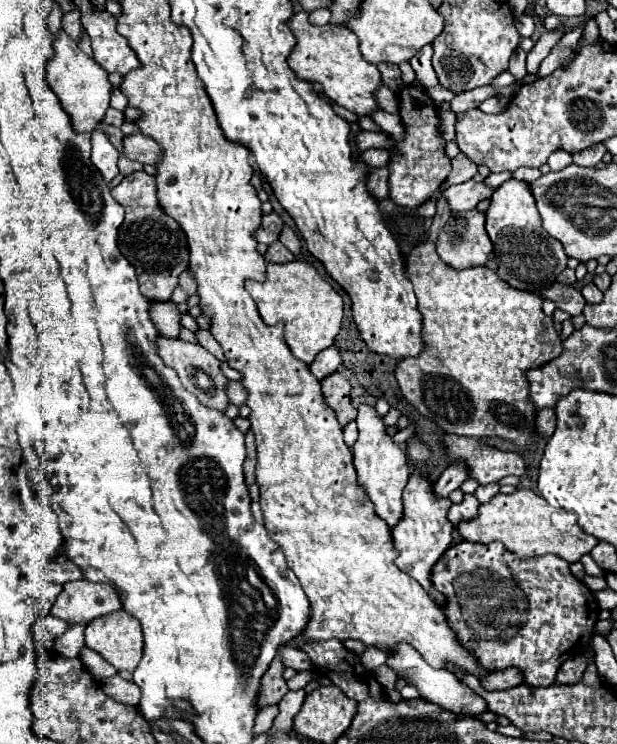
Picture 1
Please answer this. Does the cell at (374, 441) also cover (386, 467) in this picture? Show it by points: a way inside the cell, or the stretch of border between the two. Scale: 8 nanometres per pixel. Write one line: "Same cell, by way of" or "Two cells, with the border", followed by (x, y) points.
Same cell, by way of (384, 467)

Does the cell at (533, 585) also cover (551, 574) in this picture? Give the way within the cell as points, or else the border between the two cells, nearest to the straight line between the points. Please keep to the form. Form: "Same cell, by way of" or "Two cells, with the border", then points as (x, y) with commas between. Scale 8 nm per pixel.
Same cell, by way of (543, 582)

